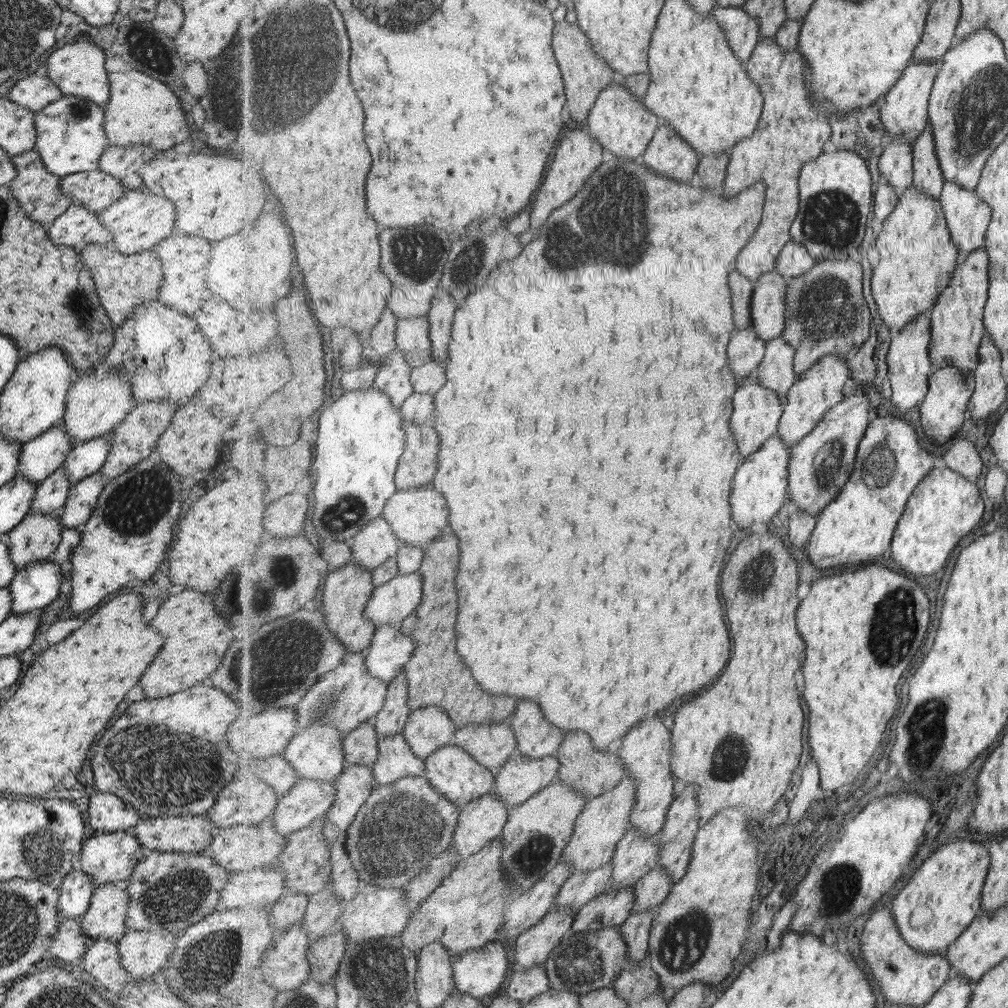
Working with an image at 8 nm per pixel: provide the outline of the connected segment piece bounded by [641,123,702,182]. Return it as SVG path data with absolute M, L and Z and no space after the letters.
M662 123L641 160L659 174L683 182L693 180L702 163L696 148L676 130Z

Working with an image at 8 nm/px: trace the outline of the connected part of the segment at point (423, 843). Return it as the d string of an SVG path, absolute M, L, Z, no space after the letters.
M426 775L402 777L394 785L377 785L347 832L347 848L353 860L353 867L360 872L360 877L366 884L375 883L381 887L407 886L453 846L454 834L460 824L460 811L457 803L433 788Z

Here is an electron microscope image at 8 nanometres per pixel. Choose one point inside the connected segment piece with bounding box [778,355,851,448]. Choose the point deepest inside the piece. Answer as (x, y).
(819, 389)

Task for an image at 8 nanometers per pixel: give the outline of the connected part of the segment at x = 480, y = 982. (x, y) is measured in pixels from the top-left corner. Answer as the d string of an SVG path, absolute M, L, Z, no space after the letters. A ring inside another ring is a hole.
M495 939L455 959L453 968L456 991L481 999L497 992L507 980L509 950L503 941Z

